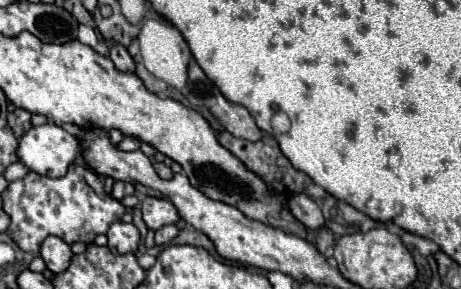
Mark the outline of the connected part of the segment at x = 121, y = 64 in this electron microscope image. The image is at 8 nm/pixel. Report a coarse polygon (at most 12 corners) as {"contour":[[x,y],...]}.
{"contour":[[122,45],[110,47],[118,71],[134,71],[134,61]]}

